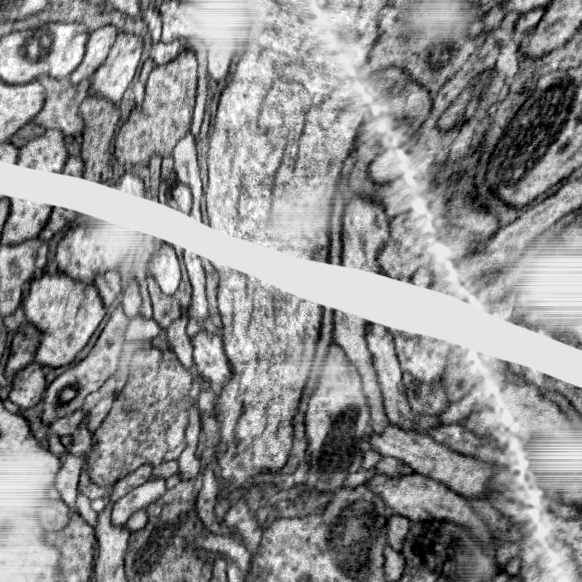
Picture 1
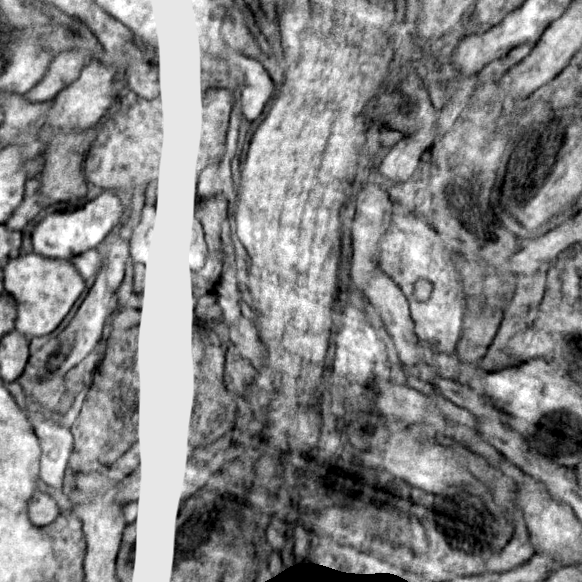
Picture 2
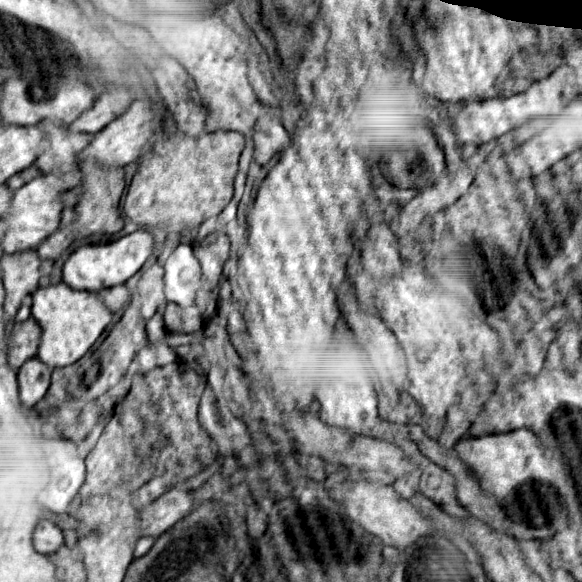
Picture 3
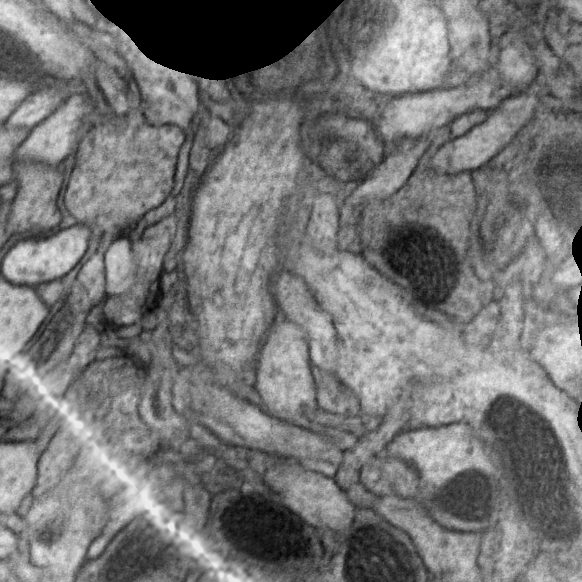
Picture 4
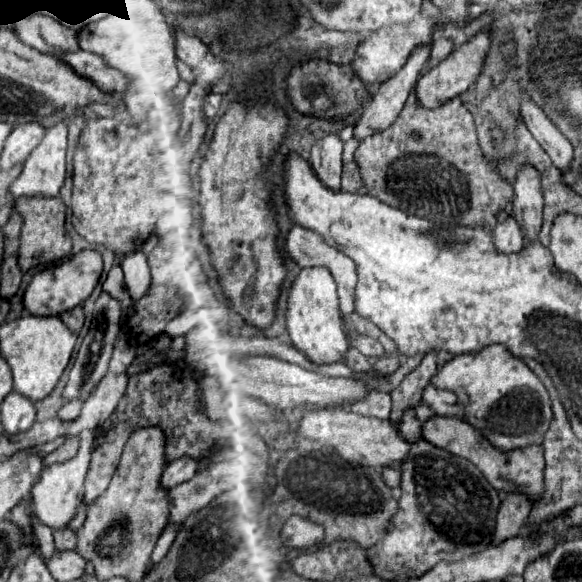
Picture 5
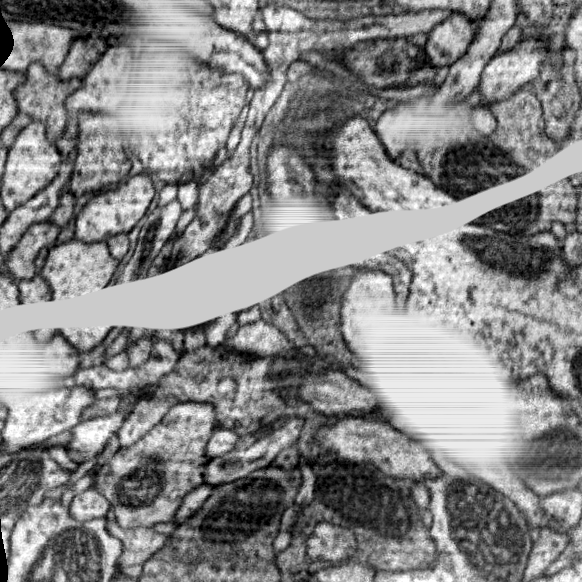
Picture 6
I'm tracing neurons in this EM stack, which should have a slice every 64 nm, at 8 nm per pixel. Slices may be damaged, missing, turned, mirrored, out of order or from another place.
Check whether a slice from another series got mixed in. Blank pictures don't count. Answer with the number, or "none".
none

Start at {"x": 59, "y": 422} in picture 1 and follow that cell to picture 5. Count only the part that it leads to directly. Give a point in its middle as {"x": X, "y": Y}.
{"x": 69, "y": 411}

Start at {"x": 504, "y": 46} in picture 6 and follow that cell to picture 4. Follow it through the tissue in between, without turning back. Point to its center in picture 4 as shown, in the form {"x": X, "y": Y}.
{"x": 464, "y": 124}

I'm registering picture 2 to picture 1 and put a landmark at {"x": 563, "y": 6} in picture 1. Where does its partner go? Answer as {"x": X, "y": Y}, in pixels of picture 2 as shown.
{"x": 555, "y": 38}

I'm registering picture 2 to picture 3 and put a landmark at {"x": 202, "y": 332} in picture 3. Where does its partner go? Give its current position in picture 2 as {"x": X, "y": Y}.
{"x": 215, "y": 291}

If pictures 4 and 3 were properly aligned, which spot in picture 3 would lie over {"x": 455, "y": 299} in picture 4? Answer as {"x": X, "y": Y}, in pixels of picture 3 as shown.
{"x": 516, "y": 307}

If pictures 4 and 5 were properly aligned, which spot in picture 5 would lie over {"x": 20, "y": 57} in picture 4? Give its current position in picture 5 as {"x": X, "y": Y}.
{"x": 0, "y": 93}

